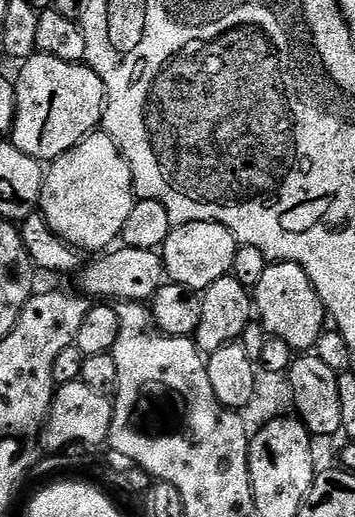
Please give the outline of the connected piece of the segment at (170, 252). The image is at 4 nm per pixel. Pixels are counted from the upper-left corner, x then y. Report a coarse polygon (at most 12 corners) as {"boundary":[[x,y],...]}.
{"boundary":[[220,224],[171,228],[160,254],[173,284],[200,293],[231,272]]}

